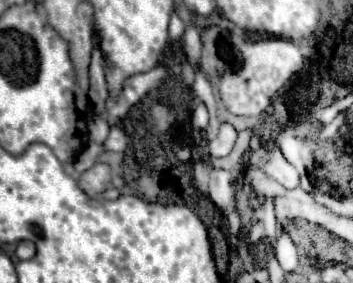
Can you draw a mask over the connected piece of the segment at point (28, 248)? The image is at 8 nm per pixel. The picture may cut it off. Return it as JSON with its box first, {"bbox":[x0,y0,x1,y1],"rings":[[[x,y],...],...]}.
{"bbox":[16,240,36,260],"rings":[[[28,240],[20,242],[18,248],[16,248],[16,256],[18,256],[20,260],[30,260],[34,254],[36,254],[36,248],[34,248],[34,244],[28,242]]]}

